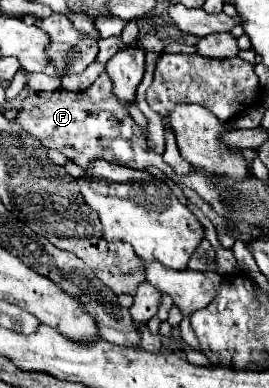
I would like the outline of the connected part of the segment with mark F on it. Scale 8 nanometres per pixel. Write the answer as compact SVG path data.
M106 71L100 73L100 77L84 91L52 91L52 93L30 93L22 99L20 111L16 115L16 125L20 125L26 133L34 135L46 149L58 149L62 155L72 159L76 165L86 169L92 159L104 159L116 165L132 167L132 169L146 169L146 167L158 167L168 177L172 177L176 183L188 181L188 187L196 189L204 201L212 205L212 209L220 215L228 215L226 207L222 205L222 195L218 193L218 183L204 175L202 171L192 169L188 179L176 177L172 169L164 163L162 155L156 155L148 151L146 145L146 133L144 127L140 127L128 113L128 109L116 99L112 93L112 81Z

